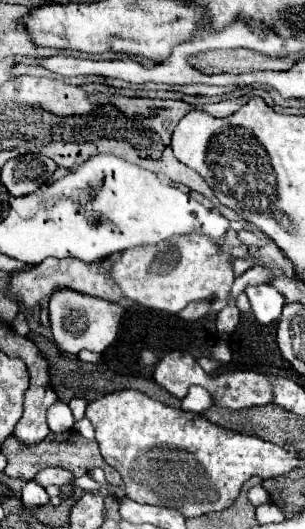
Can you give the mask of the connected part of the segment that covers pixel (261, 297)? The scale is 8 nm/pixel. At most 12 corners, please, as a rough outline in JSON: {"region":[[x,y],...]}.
{"region":[[270,284],[248,286],[250,310],[260,326],[280,318],[284,296]]}

